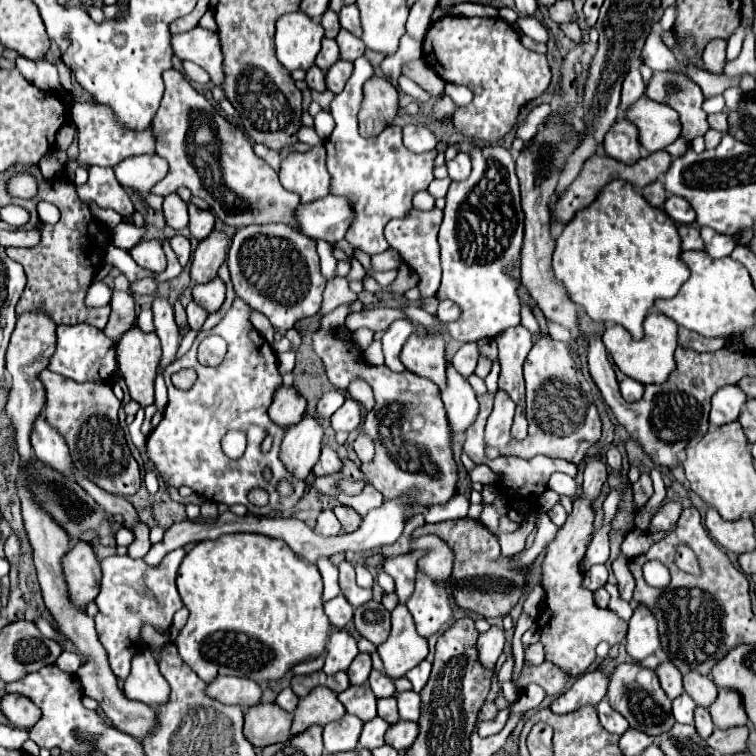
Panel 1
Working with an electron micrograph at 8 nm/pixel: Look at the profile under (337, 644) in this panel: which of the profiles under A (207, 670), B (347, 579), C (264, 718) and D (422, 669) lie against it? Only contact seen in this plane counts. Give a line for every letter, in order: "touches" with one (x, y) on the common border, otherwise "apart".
A: touches (327, 642)
B: apart
C: apart
D: apart

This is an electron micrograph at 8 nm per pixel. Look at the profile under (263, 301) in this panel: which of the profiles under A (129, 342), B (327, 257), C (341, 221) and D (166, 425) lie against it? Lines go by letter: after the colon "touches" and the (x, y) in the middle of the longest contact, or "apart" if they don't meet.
A: apart
B: touches (320, 263)
C: touches (306, 235)
D: touches (244, 301)

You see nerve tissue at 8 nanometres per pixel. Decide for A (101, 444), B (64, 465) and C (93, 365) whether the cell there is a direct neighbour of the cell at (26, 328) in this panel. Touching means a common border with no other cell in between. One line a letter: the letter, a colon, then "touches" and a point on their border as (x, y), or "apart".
A: touches (44, 387)
B: touches (30, 434)
C: touches (54, 346)

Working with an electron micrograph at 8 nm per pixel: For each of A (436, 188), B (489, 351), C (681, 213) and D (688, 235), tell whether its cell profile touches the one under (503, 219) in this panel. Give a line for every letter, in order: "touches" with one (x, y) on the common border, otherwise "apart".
A: touches (448, 189)
B: touches (486, 338)
C: apart
D: apart

